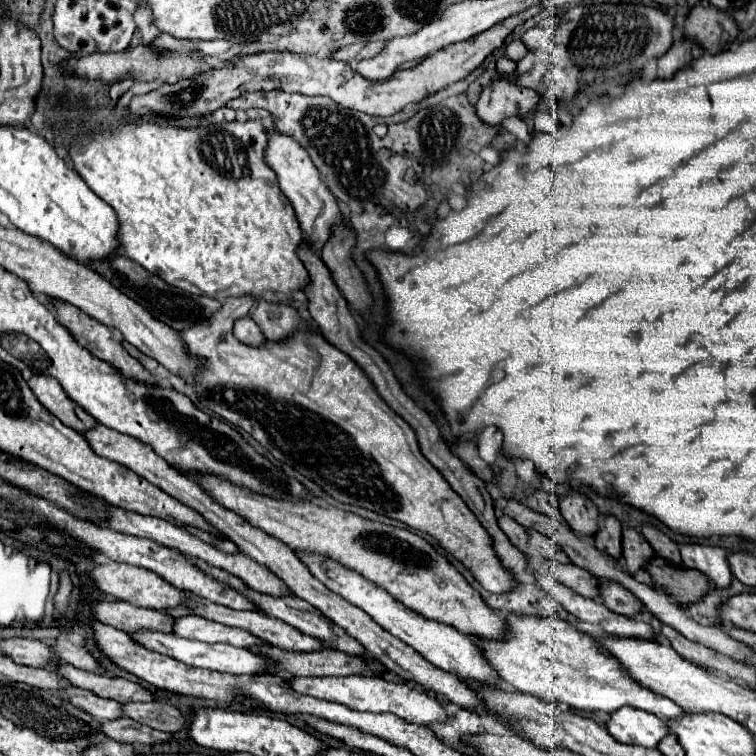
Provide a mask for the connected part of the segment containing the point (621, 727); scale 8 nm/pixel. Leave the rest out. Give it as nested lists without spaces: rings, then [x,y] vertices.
[[[619,708],[619,712],[611,714],[607,732],[619,742],[655,748],[659,740],[669,734],[669,728],[651,712],[643,712],[637,708]]]

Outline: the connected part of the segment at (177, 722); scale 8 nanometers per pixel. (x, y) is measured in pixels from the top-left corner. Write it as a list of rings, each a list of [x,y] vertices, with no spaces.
[[[163,702],[123,704],[123,716],[129,716],[131,720],[137,720],[145,726],[151,726],[161,732],[171,732],[171,734],[187,726],[185,716],[171,704],[163,704]]]

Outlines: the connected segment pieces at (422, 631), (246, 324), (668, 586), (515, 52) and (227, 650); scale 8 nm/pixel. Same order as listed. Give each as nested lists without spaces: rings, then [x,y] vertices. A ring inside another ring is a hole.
[[[295,552],[297,558],[311,570],[311,574],[321,580],[331,592],[343,596],[345,600],[349,600],[351,604],[355,604],[357,608],[361,608],[363,612],[367,612],[381,628],[385,628],[389,634],[393,634],[395,638],[403,640],[405,644],[409,644],[411,648],[415,648],[427,662],[431,662],[433,666],[439,666],[447,672],[453,672],[465,680],[477,680],[481,684],[499,684],[501,680],[491,672],[487,660],[483,660],[479,646],[473,642],[471,636],[461,634],[459,630],[455,630],[453,626],[429,620],[413,610],[409,610],[405,604],[401,604],[399,600],[395,600],[387,590],[375,586],[371,580],[365,580],[359,572],[345,568],[343,564],[339,564],[333,558],[315,554],[315,552]]]
[[[249,316],[235,320],[233,334],[237,340],[243,340],[247,344],[263,344],[263,340],[265,340],[265,336],[259,332],[259,326]]]
[[[653,558],[647,566],[647,572],[653,578],[653,584],[663,588],[669,596],[673,596],[681,606],[697,604],[709,592],[709,580],[695,570],[673,568],[667,560]]]
[[[519,38],[511,40],[511,42],[505,46],[505,56],[511,58],[511,60],[515,60],[515,62],[519,62],[525,54],[527,54],[527,46],[525,46],[523,40],[519,40]]]
[[[139,630],[135,634],[131,634],[131,638],[151,650],[151,652],[159,652],[165,656],[171,656],[187,666],[197,666],[197,668],[207,668],[207,670],[215,670],[215,672],[227,672],[227,674],[263,674],[269,668],[269,662],[259,656],[249,652],[247,648],[235,648],[231,644],[207,644],[207,642],[199,642],[199,640],[187,640],[175,634],[165,634],[165,632],[151,632],[151,630]]]

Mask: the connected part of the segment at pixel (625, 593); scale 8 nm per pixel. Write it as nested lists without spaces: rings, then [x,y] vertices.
[[[599,580],[601,582],[601,602],[611,608],[611,612],[627,616],[627,618],[635,618],[637,614],[641,614],[643,604],[623,586],[619,586],[617,582],[609,582],[609,580]]]

